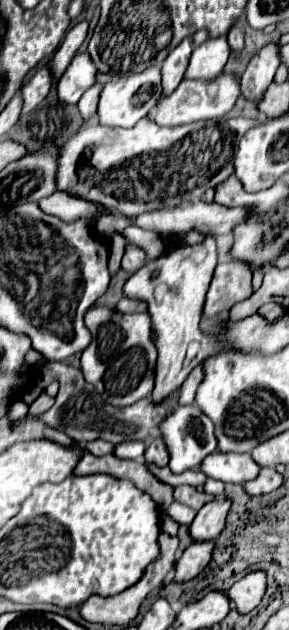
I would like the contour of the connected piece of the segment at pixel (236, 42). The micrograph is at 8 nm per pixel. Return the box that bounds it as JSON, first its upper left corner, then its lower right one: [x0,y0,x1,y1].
[228,23,244,51]

